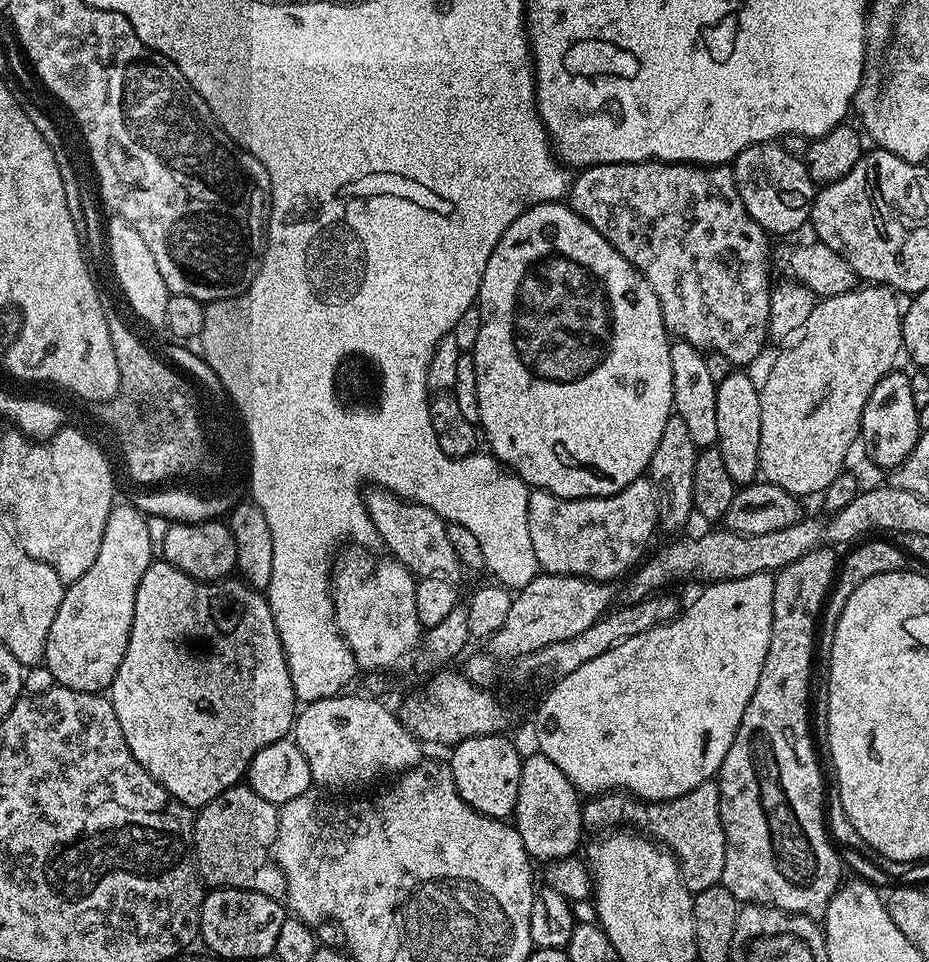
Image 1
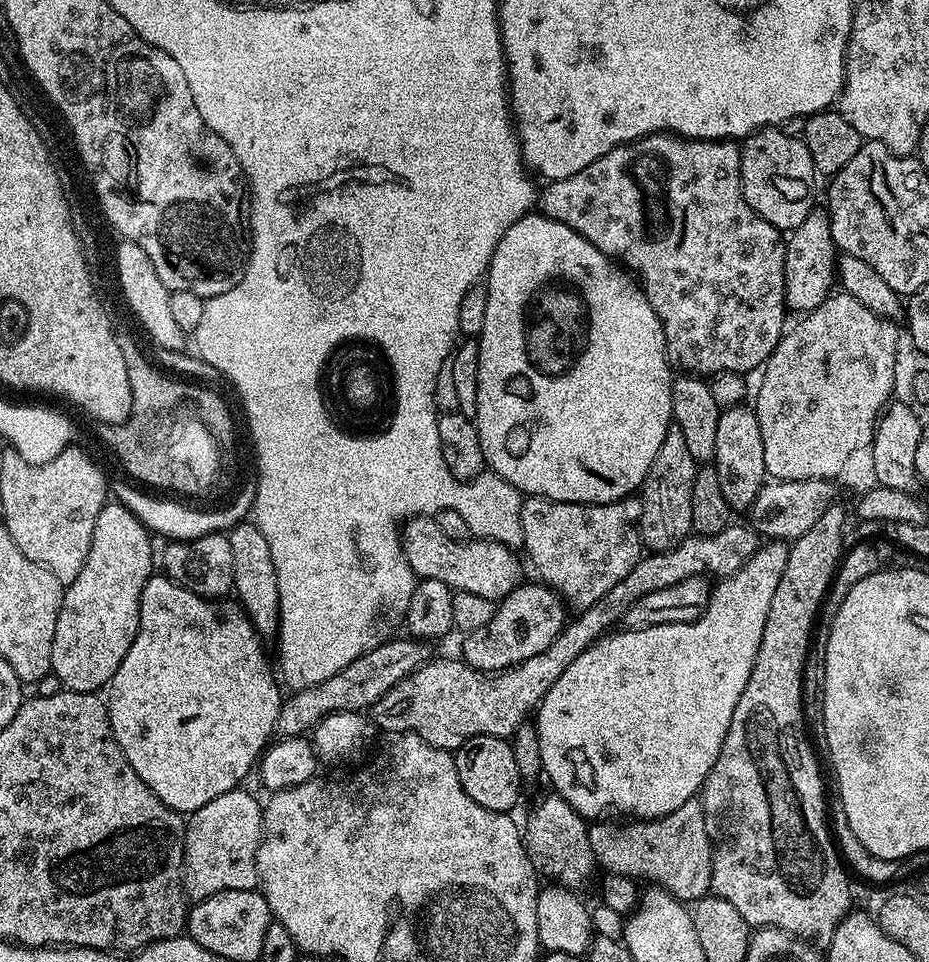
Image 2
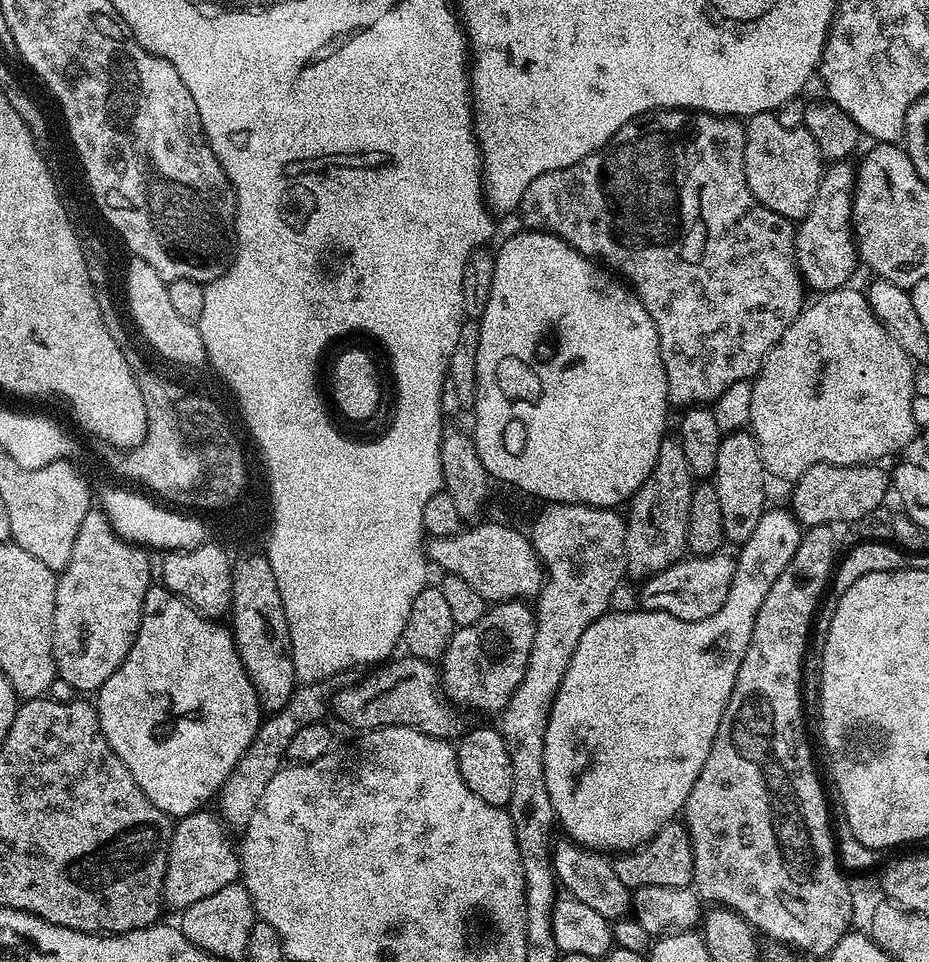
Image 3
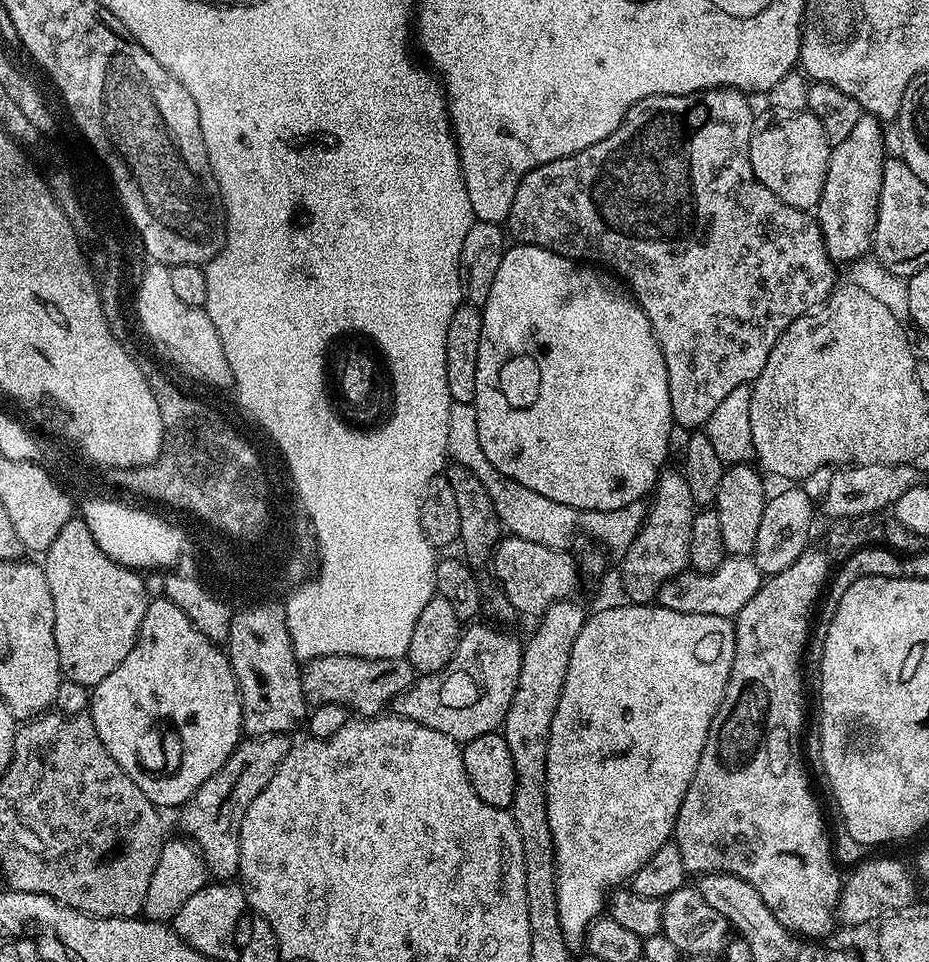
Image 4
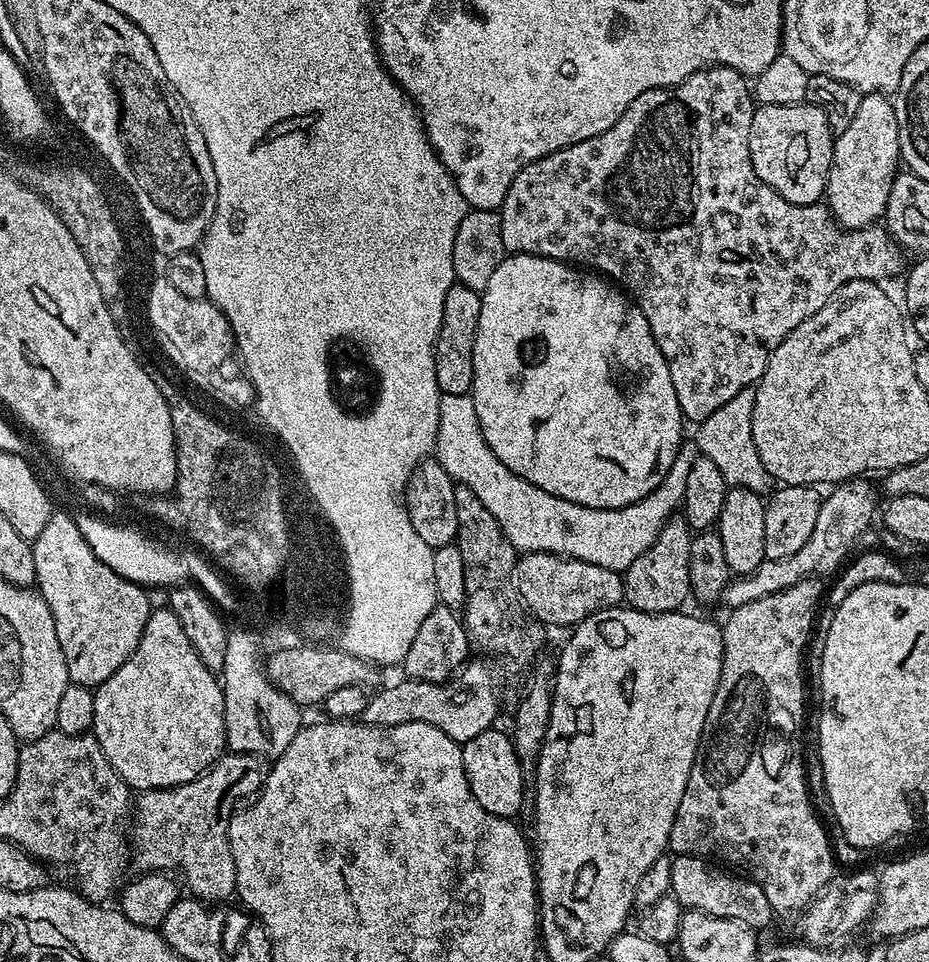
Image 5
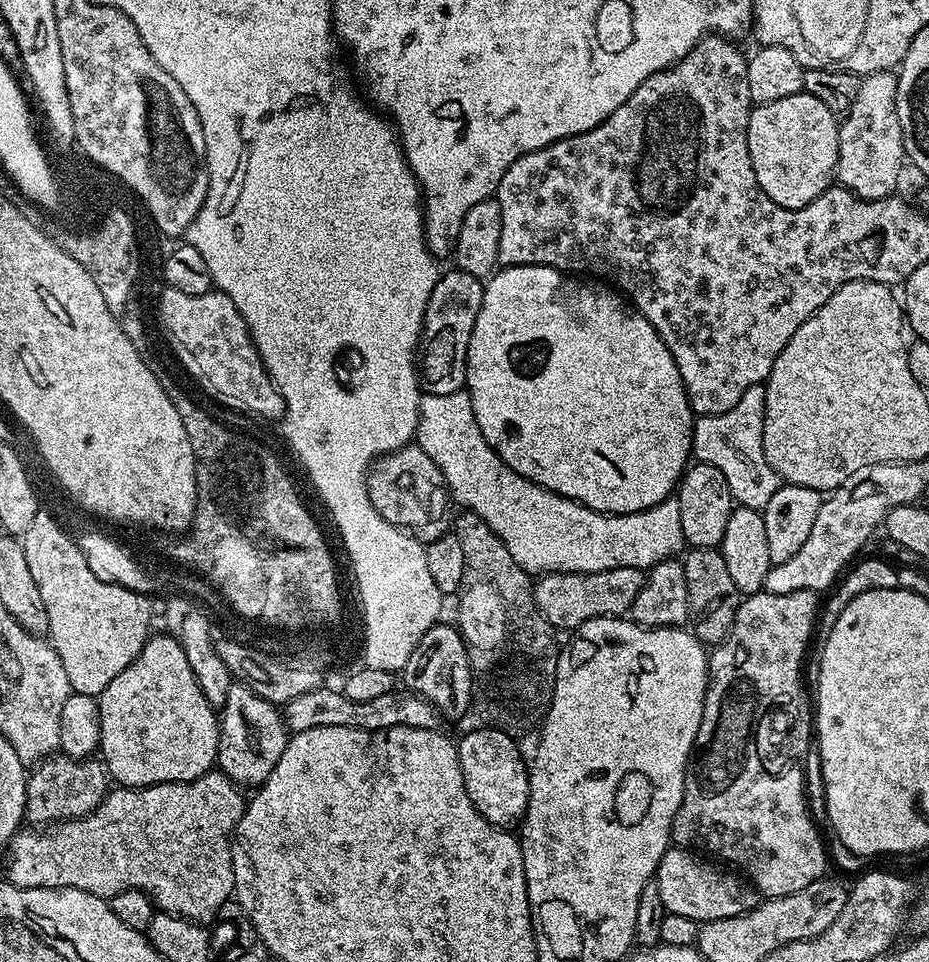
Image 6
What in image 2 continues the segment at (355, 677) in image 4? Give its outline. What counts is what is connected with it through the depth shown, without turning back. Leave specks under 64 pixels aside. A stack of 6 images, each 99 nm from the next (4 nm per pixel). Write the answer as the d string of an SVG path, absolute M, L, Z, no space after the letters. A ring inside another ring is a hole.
M747 523L729 524L722 534L697 536L689 534L680 543L665 552L649 551L641 555L640 561L594 606L583 609L567 621L558 638L542 654L526 658L526 662L515 664L503 672L479 672L464 663L463 659L439 660L433 658L414 670L398 686L386 690L378 702L370 709L370 720L384 732L421 736L430 746L455 750L461 748L470 738L479 736L503 736L511 738L540 707L542 698L562 678L566 666L578 658L601 636L609 635L623 621L626 610L643 598L645 594L654 594L654 590L666 590L686 578L703 576L705 578L723 578L732 576L762 547L762 536Z

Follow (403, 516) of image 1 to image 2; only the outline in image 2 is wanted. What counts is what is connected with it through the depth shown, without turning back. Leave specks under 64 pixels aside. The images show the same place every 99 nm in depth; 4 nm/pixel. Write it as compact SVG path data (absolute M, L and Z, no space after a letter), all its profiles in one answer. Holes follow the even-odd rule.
M413 516L403 525L400 533L406 562L420 580L446 582L446 586L455 591L482 594L482 598L499 602L522 582L520 560L513 549L499 544L497 540L476 539L467 542L452 540L438 530L438 522L432 516Z

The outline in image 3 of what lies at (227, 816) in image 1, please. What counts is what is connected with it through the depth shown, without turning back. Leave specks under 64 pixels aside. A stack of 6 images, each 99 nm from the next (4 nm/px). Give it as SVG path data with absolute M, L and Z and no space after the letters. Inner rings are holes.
M201 810L175 821L172 838L168 841L168 865L164 879L164 903L169 909L183 910L194 906L194 902L241 879L237 845L232 845L229 829L219 815L208 811L212 810Z

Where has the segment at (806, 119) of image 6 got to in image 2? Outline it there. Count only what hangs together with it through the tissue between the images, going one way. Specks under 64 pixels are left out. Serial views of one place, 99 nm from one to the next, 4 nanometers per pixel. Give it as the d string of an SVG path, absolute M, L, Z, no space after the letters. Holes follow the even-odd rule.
M769 126L753 132L739 145L740 185L750 207L766 222L781 230L796 228L814 207L812 191L818 173L803 139L786 138L779 127Z

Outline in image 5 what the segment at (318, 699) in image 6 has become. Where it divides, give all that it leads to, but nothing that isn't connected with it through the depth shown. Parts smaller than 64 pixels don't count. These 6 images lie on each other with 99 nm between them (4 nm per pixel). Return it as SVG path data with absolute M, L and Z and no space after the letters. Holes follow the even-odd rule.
M469 659L451 680L445 680L442 684L400 678L397 684L382 689L377 696L373 695L359 719L374 726L406 726L406 722L426 722L426 726L438 726L442 734L462 746L497 723L496 688L488 673L489 665L480 660Z

